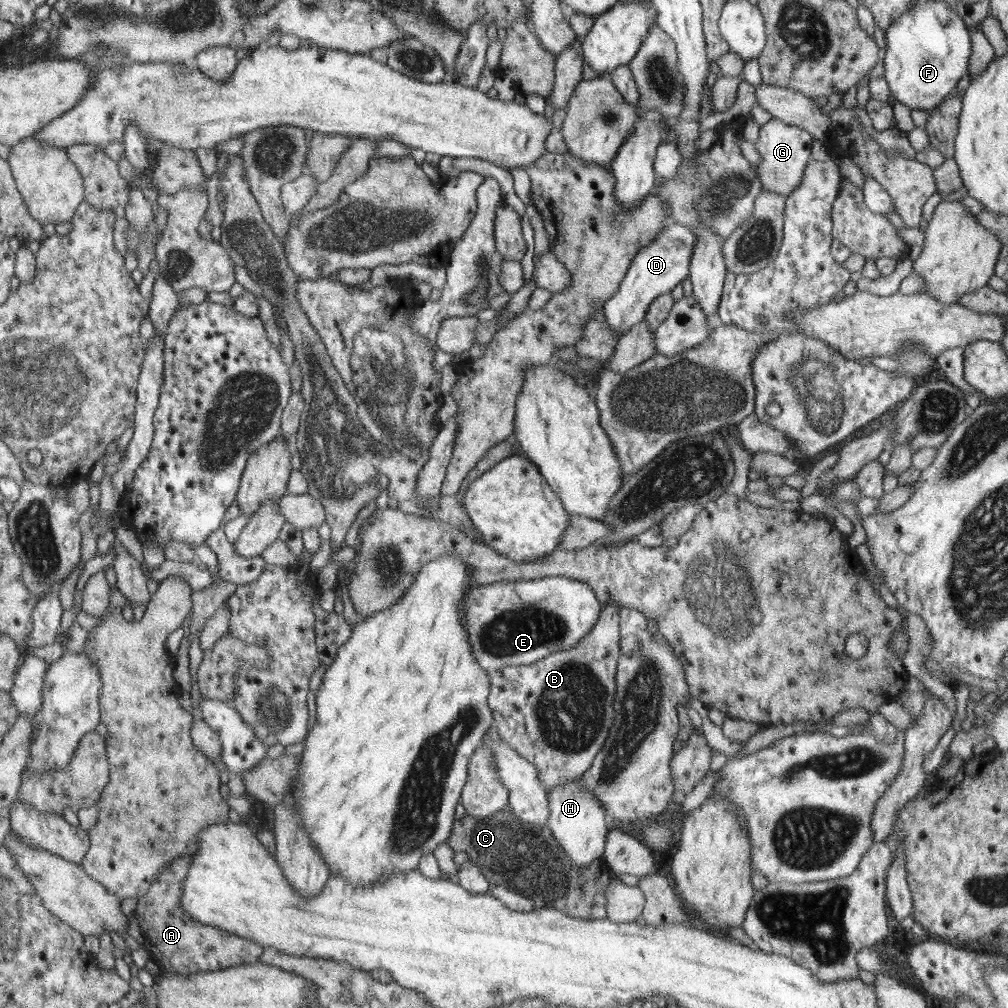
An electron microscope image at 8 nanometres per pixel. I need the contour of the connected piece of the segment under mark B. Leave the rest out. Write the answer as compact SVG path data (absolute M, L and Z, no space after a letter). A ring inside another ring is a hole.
M609 601L605 607L593 630L572 649L559 650L529 665L507 666L490 672L488 706L492 708L499 736L537 768L547 792L583 776L604 746L614 720L615 676L620 654L619 613L622 607L615 601Z

